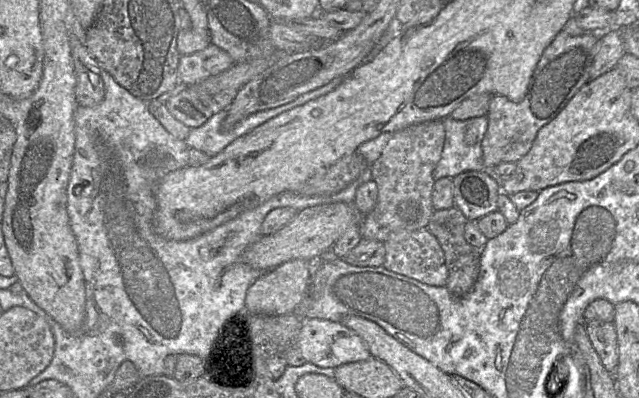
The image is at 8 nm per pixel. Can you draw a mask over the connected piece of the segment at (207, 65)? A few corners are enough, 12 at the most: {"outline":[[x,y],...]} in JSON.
{"outline":[[214,44],[181,55],[178,80],[191,86],[235,64]]}

